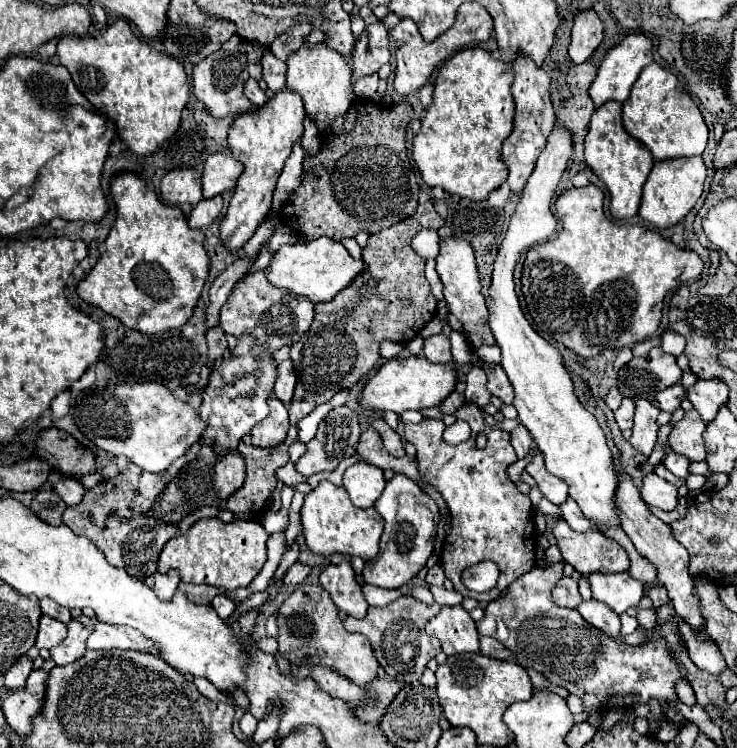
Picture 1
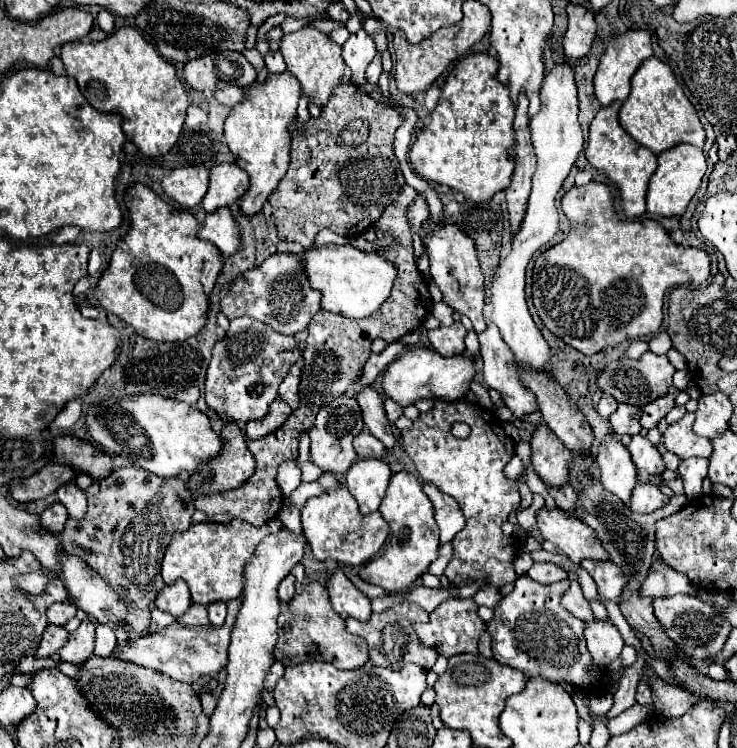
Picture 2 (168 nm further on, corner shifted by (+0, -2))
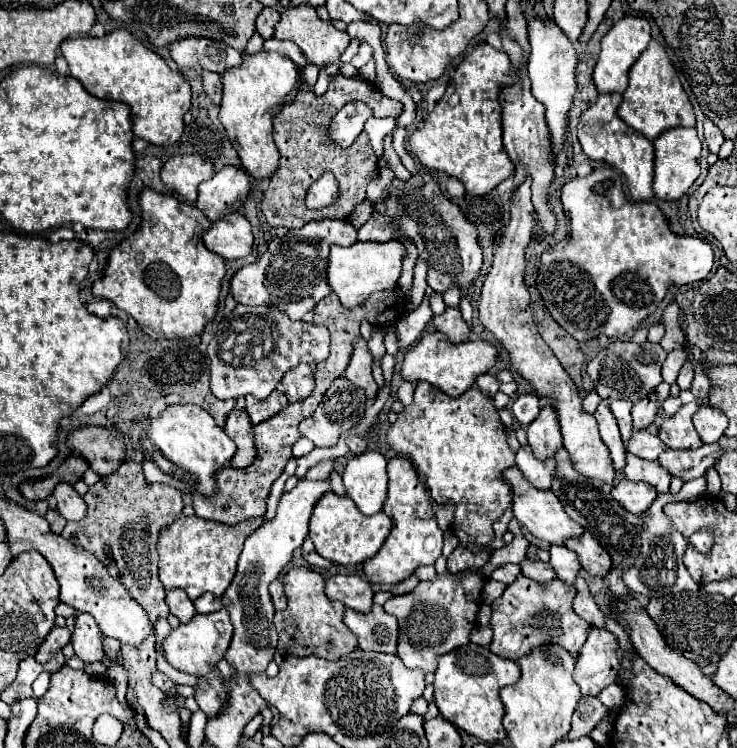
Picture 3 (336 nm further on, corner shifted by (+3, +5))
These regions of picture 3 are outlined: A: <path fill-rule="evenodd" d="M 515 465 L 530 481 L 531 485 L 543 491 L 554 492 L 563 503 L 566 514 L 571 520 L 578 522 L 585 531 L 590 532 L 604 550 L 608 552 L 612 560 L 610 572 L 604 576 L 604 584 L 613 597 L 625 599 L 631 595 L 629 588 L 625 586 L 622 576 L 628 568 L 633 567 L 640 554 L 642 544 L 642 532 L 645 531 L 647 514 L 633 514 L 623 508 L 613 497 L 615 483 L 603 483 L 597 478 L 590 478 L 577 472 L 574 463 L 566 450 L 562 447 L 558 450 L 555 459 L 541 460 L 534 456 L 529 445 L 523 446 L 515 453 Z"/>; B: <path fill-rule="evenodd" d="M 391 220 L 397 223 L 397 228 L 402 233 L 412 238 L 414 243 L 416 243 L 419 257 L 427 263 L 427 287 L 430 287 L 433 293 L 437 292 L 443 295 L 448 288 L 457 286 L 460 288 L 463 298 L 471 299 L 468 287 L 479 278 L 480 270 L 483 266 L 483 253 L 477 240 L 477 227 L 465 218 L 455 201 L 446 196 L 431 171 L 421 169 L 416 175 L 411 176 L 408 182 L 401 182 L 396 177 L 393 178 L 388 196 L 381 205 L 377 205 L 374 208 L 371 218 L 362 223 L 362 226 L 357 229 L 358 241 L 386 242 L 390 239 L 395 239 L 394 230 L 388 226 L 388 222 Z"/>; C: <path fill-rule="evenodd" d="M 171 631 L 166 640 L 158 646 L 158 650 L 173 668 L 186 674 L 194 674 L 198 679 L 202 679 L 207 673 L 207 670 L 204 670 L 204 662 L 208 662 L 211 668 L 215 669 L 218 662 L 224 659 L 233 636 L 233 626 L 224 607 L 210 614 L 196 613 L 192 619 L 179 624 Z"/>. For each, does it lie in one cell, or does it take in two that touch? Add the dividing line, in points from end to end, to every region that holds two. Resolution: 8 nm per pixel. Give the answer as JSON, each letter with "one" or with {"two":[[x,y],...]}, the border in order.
{"A":{"two":[[555,458],[555,476],[551,483],[551,490]]},"B":"one","C":"one"}

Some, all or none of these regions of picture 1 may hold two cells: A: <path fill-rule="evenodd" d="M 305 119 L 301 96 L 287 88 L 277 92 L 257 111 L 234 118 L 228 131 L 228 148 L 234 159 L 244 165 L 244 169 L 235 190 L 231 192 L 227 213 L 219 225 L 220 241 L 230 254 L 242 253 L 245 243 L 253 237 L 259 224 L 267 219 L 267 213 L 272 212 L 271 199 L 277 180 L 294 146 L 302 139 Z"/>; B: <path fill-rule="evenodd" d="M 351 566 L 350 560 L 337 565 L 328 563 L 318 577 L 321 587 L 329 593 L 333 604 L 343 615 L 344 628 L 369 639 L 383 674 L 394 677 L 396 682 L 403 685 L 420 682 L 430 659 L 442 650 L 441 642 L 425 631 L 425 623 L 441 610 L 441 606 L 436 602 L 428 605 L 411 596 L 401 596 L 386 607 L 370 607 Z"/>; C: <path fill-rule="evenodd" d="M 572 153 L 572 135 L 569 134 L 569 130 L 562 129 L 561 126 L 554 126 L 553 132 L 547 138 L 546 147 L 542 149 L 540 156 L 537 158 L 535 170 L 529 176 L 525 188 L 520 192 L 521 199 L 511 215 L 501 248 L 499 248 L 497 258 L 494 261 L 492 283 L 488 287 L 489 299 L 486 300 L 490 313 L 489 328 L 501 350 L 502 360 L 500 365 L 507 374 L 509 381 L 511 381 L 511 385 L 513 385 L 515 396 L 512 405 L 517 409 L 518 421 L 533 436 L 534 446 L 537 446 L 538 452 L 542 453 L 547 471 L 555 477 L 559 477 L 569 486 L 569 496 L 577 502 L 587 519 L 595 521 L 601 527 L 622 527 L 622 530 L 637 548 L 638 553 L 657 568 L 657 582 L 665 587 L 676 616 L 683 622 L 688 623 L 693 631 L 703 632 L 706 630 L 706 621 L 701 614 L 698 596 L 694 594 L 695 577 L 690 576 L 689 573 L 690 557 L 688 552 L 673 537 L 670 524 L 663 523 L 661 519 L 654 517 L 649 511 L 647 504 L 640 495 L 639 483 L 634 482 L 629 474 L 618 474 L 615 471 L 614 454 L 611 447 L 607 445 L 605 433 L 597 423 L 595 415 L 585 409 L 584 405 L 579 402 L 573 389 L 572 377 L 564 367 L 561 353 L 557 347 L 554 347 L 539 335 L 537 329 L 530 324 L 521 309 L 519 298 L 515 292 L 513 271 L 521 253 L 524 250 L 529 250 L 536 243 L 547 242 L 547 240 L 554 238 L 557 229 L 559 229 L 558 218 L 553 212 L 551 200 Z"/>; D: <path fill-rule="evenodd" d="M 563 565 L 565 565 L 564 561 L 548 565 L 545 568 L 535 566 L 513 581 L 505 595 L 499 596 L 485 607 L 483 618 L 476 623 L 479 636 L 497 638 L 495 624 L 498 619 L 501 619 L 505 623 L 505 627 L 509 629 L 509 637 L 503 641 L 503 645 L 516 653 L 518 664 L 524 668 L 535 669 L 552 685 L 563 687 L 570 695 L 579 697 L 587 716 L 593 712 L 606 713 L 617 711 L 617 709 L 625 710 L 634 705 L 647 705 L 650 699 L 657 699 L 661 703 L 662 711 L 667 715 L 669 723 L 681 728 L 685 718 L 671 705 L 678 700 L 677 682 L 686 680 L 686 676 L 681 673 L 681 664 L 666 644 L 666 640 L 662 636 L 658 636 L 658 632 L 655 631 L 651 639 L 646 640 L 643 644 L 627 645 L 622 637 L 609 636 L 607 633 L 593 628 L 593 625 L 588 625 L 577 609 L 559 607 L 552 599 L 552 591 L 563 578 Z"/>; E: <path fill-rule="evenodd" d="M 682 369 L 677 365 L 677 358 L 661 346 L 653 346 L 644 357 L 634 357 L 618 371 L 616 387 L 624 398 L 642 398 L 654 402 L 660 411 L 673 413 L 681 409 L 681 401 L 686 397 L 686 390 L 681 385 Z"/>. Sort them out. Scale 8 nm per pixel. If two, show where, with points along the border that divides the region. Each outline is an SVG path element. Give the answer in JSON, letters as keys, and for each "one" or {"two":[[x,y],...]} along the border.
{"A":"one","B":{"two":[[369,606],[366,615],[361,618],[349,615],[343,616]]},"C":{"two":[[619,474],[615,502],[621,526]]},"D":"one","E":{"two":[[679,383],[674,382],[659,391],[653,397],[654,401]]}}

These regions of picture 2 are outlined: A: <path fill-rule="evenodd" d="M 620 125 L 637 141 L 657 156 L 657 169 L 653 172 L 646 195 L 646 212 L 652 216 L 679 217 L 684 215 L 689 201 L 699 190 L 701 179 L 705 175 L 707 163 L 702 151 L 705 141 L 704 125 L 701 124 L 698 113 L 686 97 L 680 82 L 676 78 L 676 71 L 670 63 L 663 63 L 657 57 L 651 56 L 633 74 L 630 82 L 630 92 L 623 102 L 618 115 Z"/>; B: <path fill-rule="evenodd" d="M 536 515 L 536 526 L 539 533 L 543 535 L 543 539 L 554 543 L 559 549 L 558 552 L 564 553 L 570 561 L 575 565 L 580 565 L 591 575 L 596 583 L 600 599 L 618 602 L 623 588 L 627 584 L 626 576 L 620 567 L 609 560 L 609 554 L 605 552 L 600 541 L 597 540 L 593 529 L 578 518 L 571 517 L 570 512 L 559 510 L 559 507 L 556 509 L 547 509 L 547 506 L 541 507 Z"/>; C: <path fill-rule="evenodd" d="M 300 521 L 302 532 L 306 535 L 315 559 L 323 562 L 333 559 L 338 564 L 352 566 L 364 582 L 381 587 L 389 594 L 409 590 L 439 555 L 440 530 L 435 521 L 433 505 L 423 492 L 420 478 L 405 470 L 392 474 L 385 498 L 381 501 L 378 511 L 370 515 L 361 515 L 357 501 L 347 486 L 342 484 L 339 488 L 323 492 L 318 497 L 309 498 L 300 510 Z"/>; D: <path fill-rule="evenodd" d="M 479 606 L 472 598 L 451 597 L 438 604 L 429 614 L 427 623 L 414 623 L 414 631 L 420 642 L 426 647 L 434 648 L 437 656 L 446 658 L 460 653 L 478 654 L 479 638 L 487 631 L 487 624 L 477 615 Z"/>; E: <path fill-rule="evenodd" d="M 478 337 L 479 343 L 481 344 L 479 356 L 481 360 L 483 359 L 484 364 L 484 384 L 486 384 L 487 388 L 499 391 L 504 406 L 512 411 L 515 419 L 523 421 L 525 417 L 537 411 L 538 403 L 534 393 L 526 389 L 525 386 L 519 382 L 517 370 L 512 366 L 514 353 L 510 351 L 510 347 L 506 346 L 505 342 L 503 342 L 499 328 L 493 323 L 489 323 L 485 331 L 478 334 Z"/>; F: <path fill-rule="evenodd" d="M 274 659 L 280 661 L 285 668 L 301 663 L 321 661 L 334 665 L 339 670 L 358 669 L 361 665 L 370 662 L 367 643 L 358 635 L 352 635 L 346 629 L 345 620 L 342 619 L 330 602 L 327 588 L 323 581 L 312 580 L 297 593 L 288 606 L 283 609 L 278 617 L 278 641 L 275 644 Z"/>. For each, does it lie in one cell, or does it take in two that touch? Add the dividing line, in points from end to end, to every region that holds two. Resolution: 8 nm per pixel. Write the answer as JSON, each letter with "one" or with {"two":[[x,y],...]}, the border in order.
{"A":{"two":[[701,149],[689,142],[682,142],[663,150],[657,156]]},"B":{"two":[[608,560],[585,558],[580,564]]},"C":{"two":[[378,511],[388,527],[387,536],[379,553],[355,569]]},"D":"one","E":"one","F":"one"}

